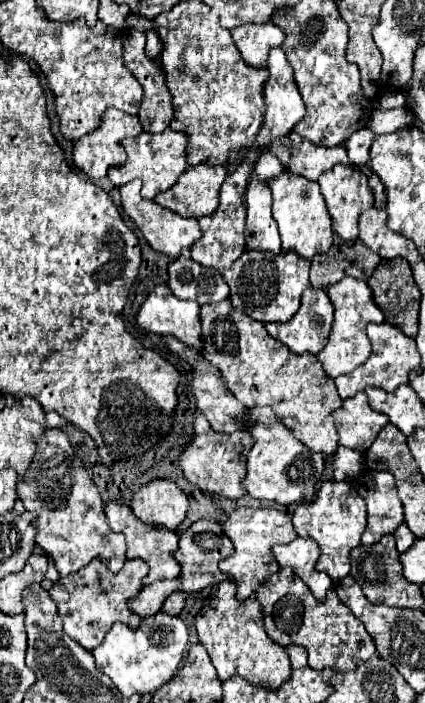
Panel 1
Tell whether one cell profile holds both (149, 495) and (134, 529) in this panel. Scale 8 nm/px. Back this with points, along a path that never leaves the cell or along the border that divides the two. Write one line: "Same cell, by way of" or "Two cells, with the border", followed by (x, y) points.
Two cells, with the border (131, 507), (132, 512), (140, 520), (142, 520), (144, 524), (153, 527), (162, 527), (167, 529), (167, 531), (178, 533)

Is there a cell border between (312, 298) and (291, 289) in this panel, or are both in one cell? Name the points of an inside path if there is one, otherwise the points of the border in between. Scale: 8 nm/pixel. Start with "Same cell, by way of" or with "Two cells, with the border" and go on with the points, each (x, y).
Two cells, with the border (265, 325), (270, 322), (284, 323), (290, 320), (300, 309), (303, 292), (311, 285)

